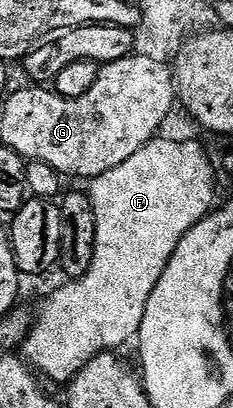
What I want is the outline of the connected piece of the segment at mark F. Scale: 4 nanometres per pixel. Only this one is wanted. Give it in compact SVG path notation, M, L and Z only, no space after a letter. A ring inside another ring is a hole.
M157 136L134 151L126 163L118 163L118 167L110 167L110 171L91 178L90 196L96 220L94 263L90 263L90 271L86 271L84 277L69 280L64 283L68 285L54 290L45 299L40 314L35 314L22 353L37 374L45 373L52 381L67 383L90 359L99 353L119 350L119 345L139 334L146 303L150 303L150 295L154 295L154 287L158 287L158 279L162 279L162 271L166 271L178 243L182 243L186 231L213 212L217 204L216 173L200 144L199 140L174 143Z

